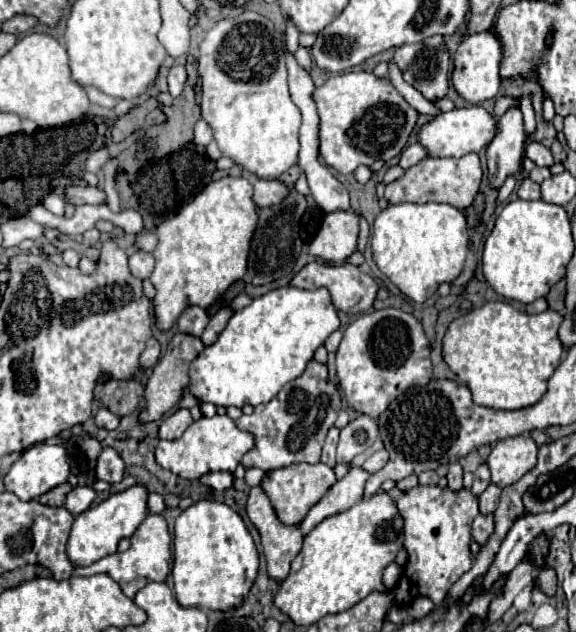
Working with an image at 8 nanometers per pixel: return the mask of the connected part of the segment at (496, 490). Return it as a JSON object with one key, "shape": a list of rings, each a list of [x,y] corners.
{"shape":[[[488,485],[488,489],[478,497],[480,503],[480,513],[494,513],[498,499],[500,499],[500,487],[498,485]]]}

